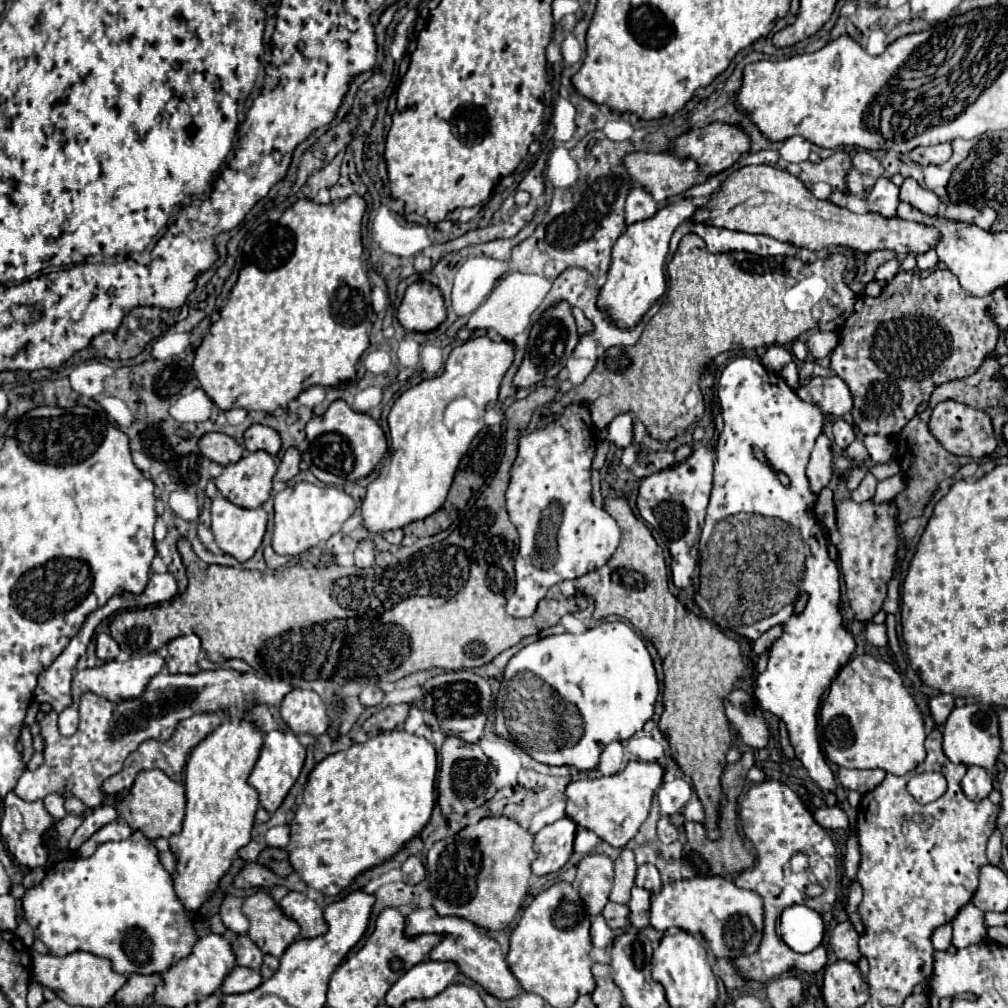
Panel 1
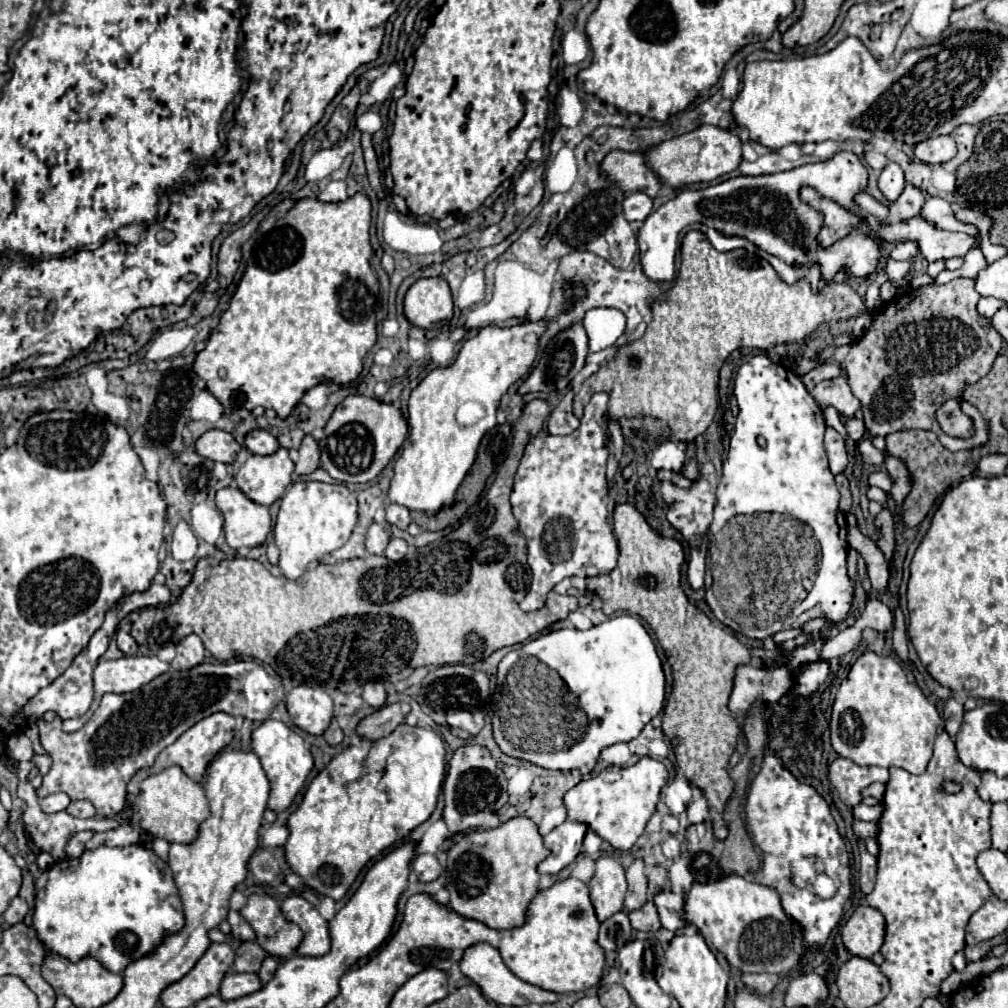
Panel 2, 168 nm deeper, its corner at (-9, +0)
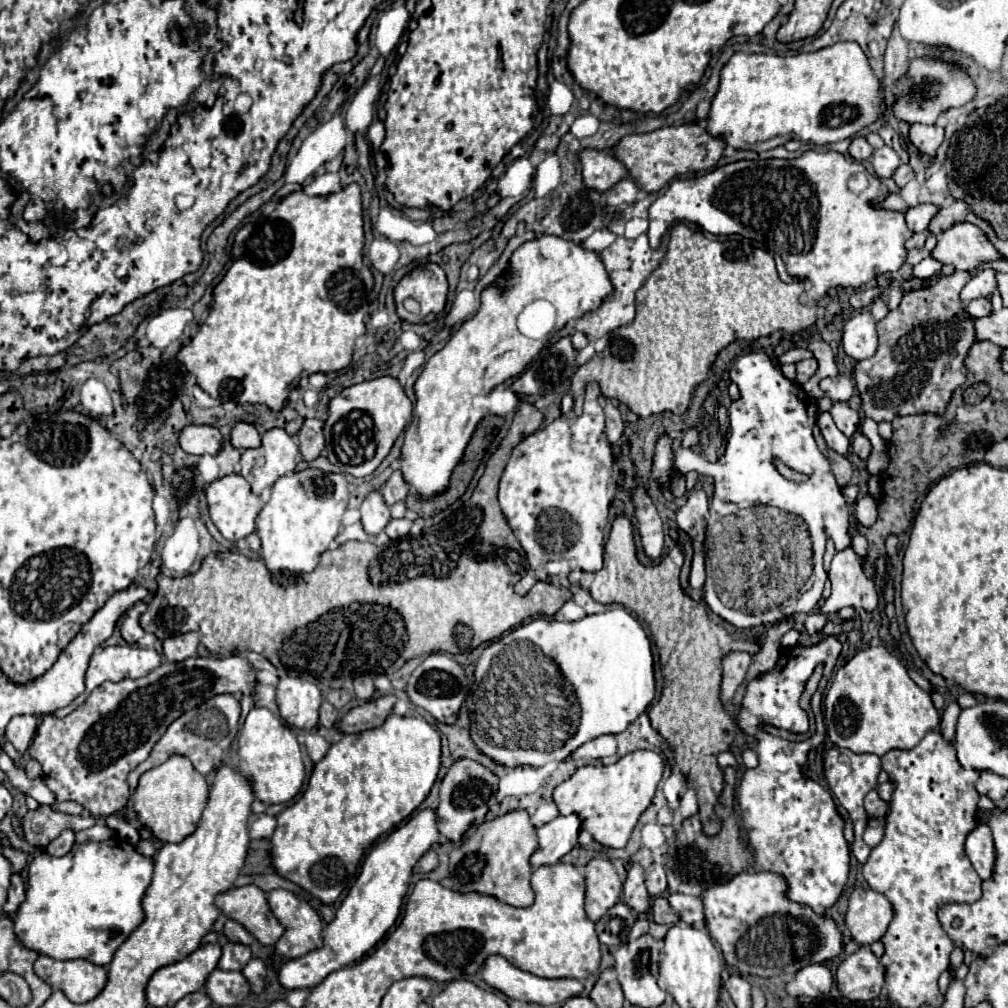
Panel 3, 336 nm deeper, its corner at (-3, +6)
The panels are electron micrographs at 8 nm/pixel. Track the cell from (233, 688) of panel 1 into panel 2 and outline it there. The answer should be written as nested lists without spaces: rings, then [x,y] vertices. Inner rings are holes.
[[[232,662],[232,664],[198,664],[188,672],[166,672],[154,678],[150,684],[142,686],[136,692],[128,694],[104,694],[100,700],[100,706],[92,714],[92,718],[74,734],[66,734],[60,726],[60,718],[56,716],[52,722],[46,722],[44,718],[38,718],[38,730],[40,730],[40,742],[44,750],[52,758],[52,768],[44,776],[42,786],[36,788],[38,798],[46,798],[54,792],[64,792],[72,800],[90,800],[98,812],[98,816],[110,818],[118,814],[124,808],[126,802],[126,784],[134,776],[138,768],[150,768],[154,764],[154,758],[172,742],[176,742],[178,736],[182,736],[190,726],[200,722],[202,718],[214,714],[214,712],[226,712],[230,716],[242,716],[250,720],[268,720],[268,694],[274,696],[274,704],[278,704],[276,686],[268,690],[268,672],[252,662]]]

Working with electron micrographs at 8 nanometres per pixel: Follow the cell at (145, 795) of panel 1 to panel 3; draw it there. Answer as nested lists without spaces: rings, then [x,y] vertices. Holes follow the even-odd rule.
[[[172,756],[164,764],[144,772],[140,784],[132,794],[133,808],[138,820],[148,826],[160,842],[182,842],[190,832],[194,832],[198,818],[208,802],[208,782],[196,772],[192,762],[184,756]]]

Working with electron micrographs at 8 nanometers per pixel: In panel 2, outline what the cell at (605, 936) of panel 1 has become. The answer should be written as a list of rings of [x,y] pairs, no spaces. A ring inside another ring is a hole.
[[[618,912],[600,924],[598,944],[604,950],[618,950],[620,946],[624,946],[624,942],[630,940],[630,934],[632,934],[632,926],[628,922],[626,912]]]

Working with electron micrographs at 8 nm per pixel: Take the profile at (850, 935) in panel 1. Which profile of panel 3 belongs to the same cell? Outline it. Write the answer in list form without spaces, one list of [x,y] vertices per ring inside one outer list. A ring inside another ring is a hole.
[[[854,888],[848,900],[846,926],[852,940],[872,944],[880,940],[892,920],[890,900],[872,888]]]

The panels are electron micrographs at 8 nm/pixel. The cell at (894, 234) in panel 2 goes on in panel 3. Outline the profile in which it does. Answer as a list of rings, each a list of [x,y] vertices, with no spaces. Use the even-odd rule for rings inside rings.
[[[954,224],[940,234],[940,240],[932,252],[932,258],[942,264],[952,264],[956,270],[976,272],[980,264],[1002,260],[1000,252],[992,246],[988,236],[974,224]]]

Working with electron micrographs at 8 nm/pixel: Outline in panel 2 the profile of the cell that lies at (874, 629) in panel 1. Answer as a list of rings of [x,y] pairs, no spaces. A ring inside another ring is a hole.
[[[868,600],[866,608],[862,612],[862,626],[868,626],[880,634],[892,630],[894,624],[894,616],[890,612],[890,608],[880,602],[880,600]]]

